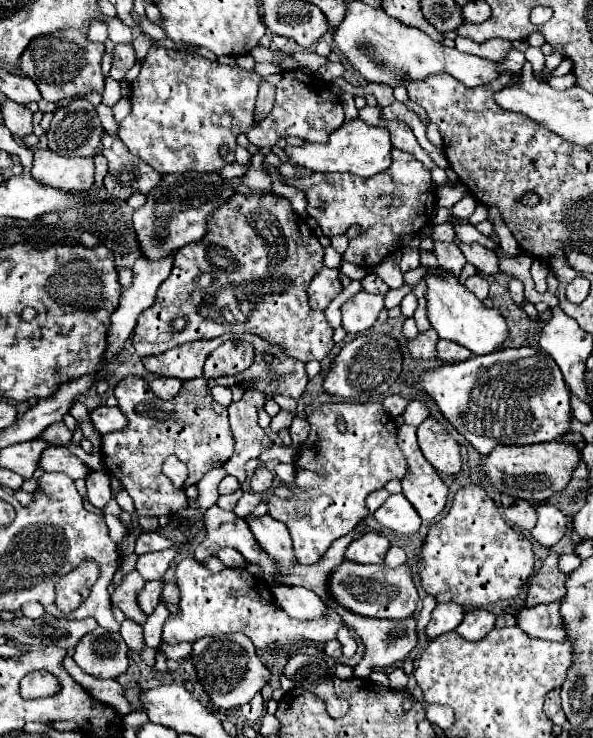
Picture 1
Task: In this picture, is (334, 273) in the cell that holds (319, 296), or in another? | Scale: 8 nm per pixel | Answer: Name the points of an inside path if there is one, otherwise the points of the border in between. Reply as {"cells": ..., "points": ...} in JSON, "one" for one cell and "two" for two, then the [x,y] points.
{"cells":"one","points":[[322,280]]}

